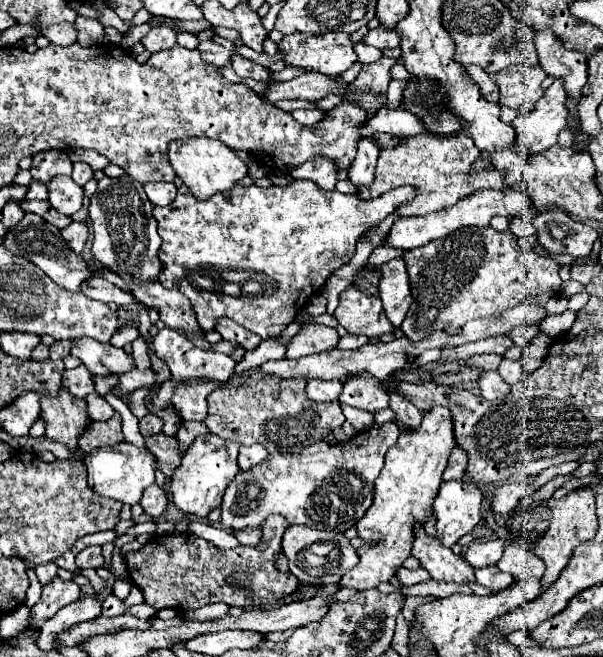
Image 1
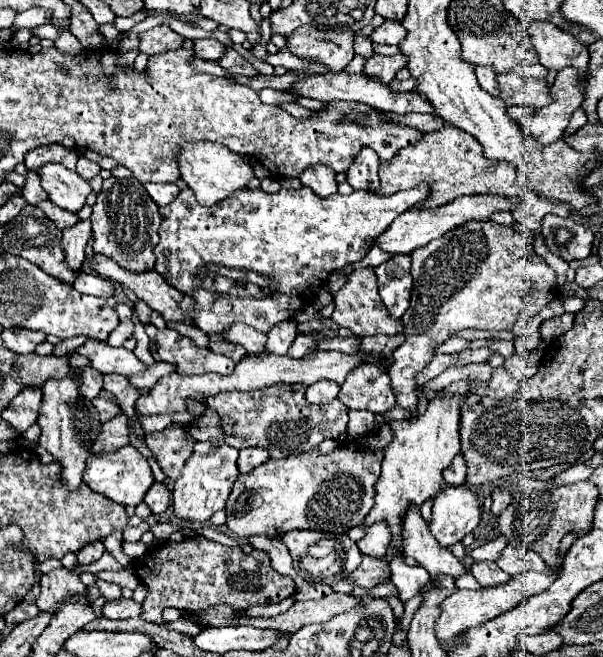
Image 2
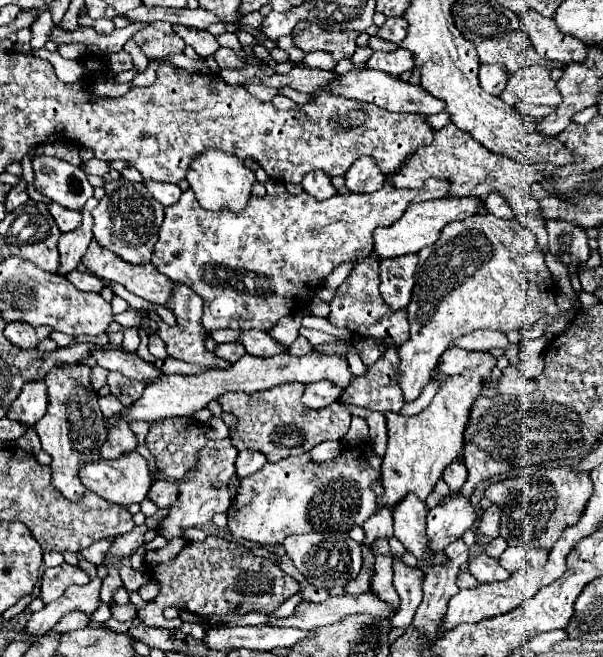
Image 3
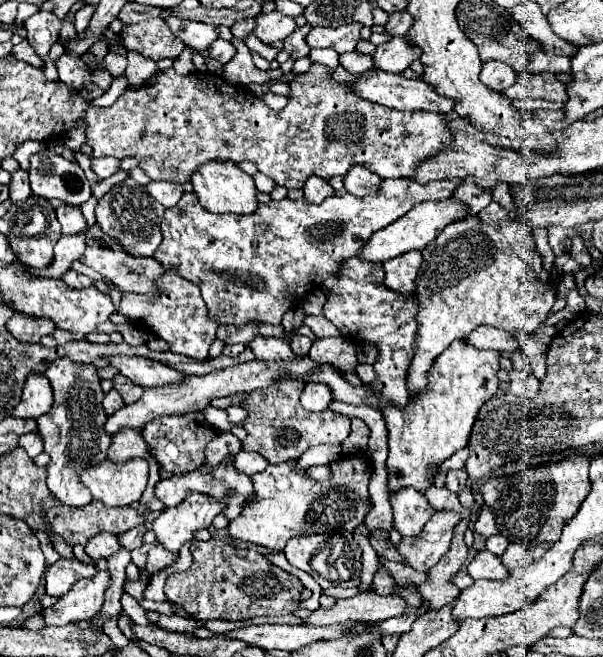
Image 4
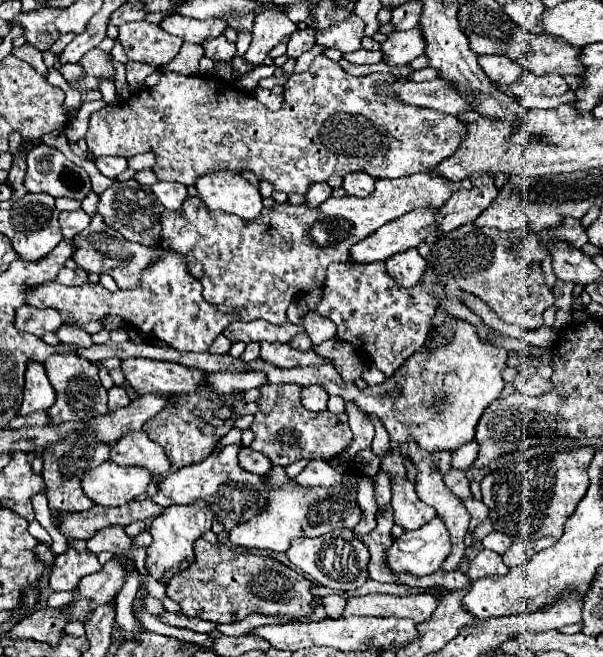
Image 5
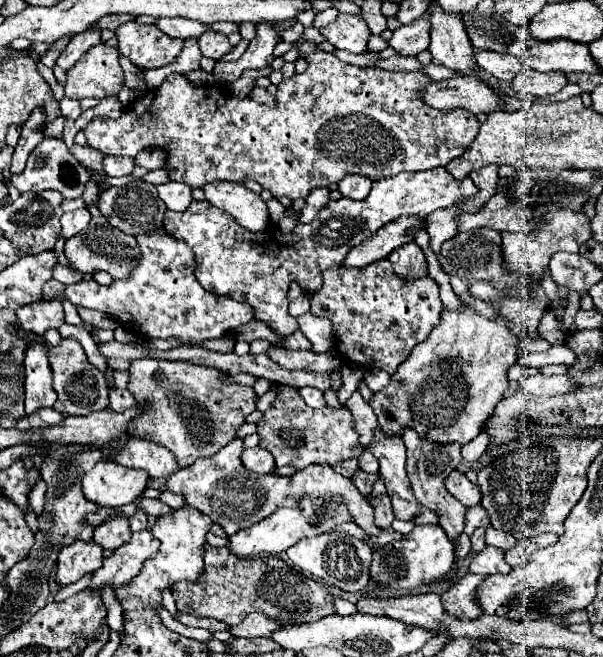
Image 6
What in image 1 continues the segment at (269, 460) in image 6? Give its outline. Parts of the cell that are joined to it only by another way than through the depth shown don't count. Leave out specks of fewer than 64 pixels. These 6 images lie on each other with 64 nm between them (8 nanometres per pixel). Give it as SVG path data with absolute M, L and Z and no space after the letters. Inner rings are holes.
M260 444L240 446L238 466L240 466L240 470L248 470L248 468L252 468L252 466L260 464L266 456L268 456L268 452L266 452L266 450L264 450L264 446L260 446Z

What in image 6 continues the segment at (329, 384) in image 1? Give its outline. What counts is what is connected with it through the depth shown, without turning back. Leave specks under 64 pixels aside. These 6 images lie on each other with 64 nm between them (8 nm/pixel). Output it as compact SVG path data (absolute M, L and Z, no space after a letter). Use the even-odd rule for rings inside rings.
M300 388L300 394L304 398L304 402L310 408L324 408L326 400L324 400L324 392L318 388Z

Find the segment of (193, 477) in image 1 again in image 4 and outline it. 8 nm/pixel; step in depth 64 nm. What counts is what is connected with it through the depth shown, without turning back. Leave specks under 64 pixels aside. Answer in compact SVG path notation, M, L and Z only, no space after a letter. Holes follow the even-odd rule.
M224 432L224 434L220 434L208 442L208 446L204 450L206 464L214 468L222 462L230 462L238 452L240 452L240 440L234 434ZM190 492L178 506L166 508L156 520L152 530L156 532L156 540L162 542L164 548L178 552L184 542L190 542L194 532L200 528L208 528L216 514L226 508L222 500L216 500L208 494Z

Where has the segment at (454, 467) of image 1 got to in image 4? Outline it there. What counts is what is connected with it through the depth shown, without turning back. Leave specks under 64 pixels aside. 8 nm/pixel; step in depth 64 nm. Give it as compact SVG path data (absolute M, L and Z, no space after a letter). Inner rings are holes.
M460 468L460 470L450 470L448 476L446 476L446 488L448 488L450 492L460 494L462 488L466 486L466 480L468 480L468 474L466 474L464 468Z

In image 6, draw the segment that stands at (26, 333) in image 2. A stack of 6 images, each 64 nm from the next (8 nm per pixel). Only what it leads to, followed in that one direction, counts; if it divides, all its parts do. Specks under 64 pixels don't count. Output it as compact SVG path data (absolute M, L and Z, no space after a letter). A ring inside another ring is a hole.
M56 300L32 302L16 310L16 316L24 332L32 332L38 336L42 336L50 328L58 328L60 324L64 324L64 310L62 310L62 304Z

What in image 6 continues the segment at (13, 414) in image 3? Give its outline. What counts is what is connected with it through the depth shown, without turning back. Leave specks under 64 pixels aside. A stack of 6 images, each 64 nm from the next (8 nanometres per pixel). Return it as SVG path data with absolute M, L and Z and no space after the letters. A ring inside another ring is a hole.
M20 332L20 338L28 342L28 354L24 360L26 368L26 396L24 396L24 410L26 414L32 414L40 408L54 406L56 392L52 390L52 370L48 366L48 350L42 338L36 338L36 334Z

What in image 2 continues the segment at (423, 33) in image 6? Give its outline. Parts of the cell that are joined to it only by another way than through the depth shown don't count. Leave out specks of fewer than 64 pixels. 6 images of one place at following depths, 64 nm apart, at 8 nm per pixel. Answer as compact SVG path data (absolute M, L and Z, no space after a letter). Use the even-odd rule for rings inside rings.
M376 54L374 58L366 60L362 74L376 76L382 84L388 84L388 82L394 80L396 70L400 70L404 66L406 66L406 62L404 62L402 54L396 54L396 56L380 56L380 54Z

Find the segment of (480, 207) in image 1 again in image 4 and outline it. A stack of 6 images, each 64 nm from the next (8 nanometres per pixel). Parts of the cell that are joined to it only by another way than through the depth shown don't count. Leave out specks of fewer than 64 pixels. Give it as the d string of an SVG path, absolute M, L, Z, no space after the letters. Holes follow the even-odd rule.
M446 198L440 202L420 202L418 206L412 206L412 210L404 214L404 218L398 218L396 222L392 222L392 226L386 226L384 230L376 230L370 242L366 242L364 252L360 252L360 258L372 260L372 262L386 262L410 250L422 250L426 244L436 240L436 236L440 234L444 226L448 226L448 222L462 220L466 216L468 216L468 206L456 198Z

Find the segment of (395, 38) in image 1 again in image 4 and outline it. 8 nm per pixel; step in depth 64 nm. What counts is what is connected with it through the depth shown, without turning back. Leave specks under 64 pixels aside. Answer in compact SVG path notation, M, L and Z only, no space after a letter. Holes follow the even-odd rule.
M404 10L404 12L390 14L388 24L386 24L384 28L386 28L386 32L388 32L390 36L400 36L400 38L404 38L406 32L408 32L408 26L412 26L412 16Z

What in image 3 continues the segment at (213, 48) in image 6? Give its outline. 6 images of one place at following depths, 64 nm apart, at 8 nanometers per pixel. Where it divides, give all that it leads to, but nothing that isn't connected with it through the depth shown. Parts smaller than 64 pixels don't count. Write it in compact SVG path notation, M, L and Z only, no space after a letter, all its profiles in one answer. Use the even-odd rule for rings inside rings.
M220 48L216 54L214 54L214 60L218 62L220 68L230 68L230 70L240 70L244 68L246 64L238 58L238 54L230 48Z

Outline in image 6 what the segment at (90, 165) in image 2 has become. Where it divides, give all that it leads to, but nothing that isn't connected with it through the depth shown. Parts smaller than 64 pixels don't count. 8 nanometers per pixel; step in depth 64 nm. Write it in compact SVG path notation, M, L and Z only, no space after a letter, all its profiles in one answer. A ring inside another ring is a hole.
M106 156L102 162L104 174L108 176L128 176L134 168L134 160L132 158L114 158L114 156Z

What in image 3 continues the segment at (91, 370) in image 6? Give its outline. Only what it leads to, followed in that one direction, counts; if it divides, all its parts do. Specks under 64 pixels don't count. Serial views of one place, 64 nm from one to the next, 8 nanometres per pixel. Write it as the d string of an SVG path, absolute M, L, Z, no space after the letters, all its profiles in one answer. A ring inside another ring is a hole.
M58 366L44 378L48 388L48 410L36 422L36 432L42 442L42 450L52 456L52 484L68 500L78 500L86 486L82 484L78 472L84 464L100 460L100 444L106 436L106 420L98 408L98 394L90 386L90 368L88 366Z

